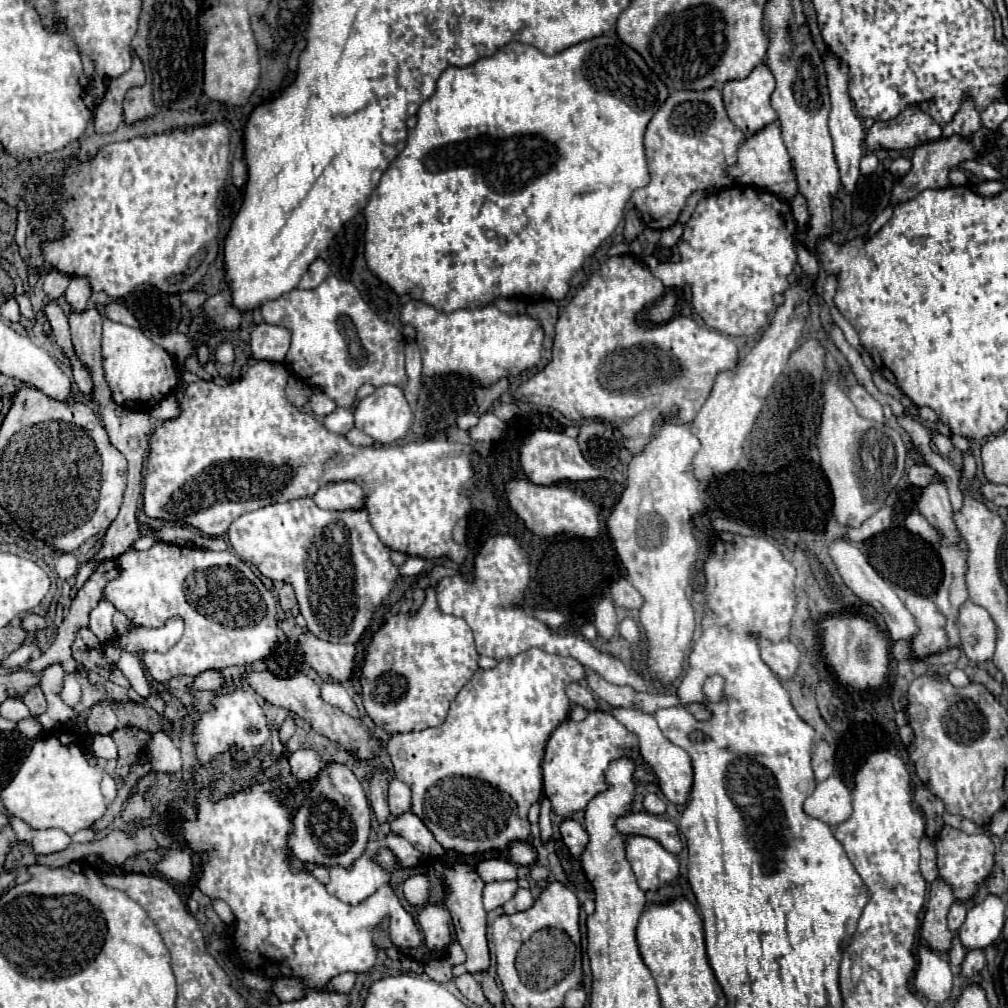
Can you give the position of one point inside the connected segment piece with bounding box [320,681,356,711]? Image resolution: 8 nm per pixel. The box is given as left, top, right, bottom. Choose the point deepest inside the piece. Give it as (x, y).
(332, 692)

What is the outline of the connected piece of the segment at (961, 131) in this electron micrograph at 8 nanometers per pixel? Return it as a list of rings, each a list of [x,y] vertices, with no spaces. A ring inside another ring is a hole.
[[[964,101],[962,109],[956,113],[956,119],[952,119],[952,123],[944,125],[942,135],[944,137],[952,137],[952,135],[960,135],[964,139],[970,139],[976,131],[980,131],[980,115],[978,111],[972,107],[972,101]]]

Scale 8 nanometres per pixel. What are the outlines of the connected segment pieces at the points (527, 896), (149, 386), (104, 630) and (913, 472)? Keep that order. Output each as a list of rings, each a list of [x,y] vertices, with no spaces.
[[[518,889],[516,891],[516,895],[508,901],[508,903],[504,903],[504,911],[508,913],[508,915],[514,915],[514,913],[518,913],[518,911],[526,911],[526,909],[530,909],[534,905],[534,897],[532,897],[532,893],[528,891],[528,889]]]
[[[104,319],[102,367],[114,401],[132,411],[148,413],[178,385],[178,365],[174,357],[170,357],[160,345],[150,341],[142,331],[116,323],[112,319]]]
[[[100,601],[96,605],[96,609],[90,613],[90,631],[100,639],[100,643],[104,645],[116,645],[118,641],[118,633],[114,629],[112,623],[112,615],[114,615],[114,607],[108,601]]]
[[[912,465],[908,469],[908,481],[916,487],[926,487],[928,483],[932,483],[938,477],[936,469],[928,467],[928,465]]]

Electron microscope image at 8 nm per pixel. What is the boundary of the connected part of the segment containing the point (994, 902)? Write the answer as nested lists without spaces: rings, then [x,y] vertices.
[[[988,895],[984,901],[968,909],[966,921],[958,929],[962,945],[972,949],[986,949],[992,945],[1004,927],[1004,903],[998,895]]]

